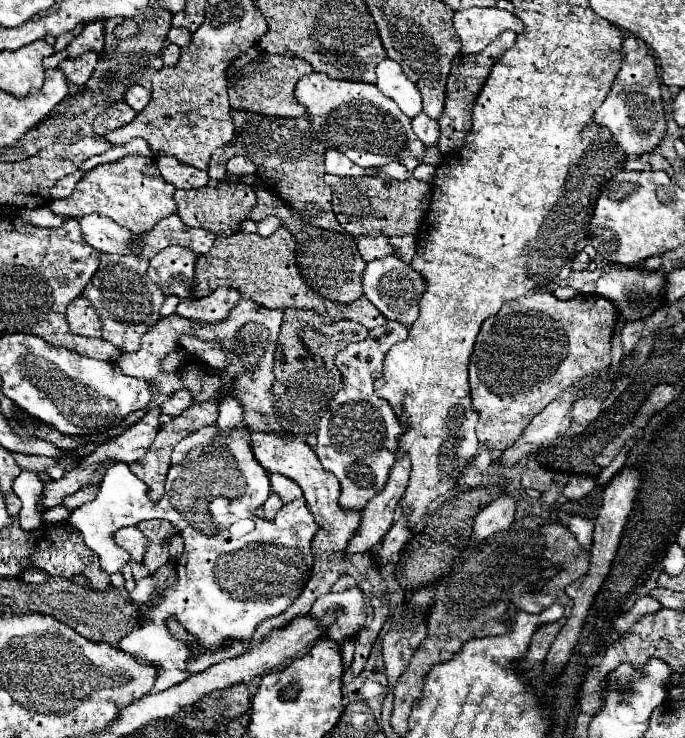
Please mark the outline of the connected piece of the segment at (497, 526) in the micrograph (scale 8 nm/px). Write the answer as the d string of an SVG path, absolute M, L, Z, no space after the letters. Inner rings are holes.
M508 497L496 499L478 513L478 517L474 519L472 535L478 539L486 539L496 531L508 529L514 521L514 511L516 511L516 503L512 499Z

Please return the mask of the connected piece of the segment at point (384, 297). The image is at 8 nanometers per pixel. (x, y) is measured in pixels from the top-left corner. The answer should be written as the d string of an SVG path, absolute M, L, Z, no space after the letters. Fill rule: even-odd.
M388 255L376 261L370 261L362 275L362 291L364 297L386 317L392 321L400 321L402 325L410 327L418 317L418 301L424 293L424 279L412 271L406 263L402 263L398 257Z

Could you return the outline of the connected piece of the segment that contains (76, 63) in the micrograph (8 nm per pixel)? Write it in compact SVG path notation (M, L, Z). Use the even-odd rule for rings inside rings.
M84 53L78 59L66 59L58 65L58 69L64 73L66 81L72 85L84 85L94 71L94 65L98 61L96 53Z

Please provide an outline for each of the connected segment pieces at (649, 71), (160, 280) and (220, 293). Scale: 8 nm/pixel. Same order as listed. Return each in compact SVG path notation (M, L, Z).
M626 37L622 43L622 65L612 83L612 89L606 95L606 101L596 109L594 121L602 127L608 127L612 139L624 149L628 159L652 153L658 149L660 141L666 135L666 113L662 107L660 81L656 75L656 63L644 43L638 43L634 37Z
M184 247L162 249L148 267L148 277L164 291L164 295L178 295L190 299L192 275L196 255Z
M220 287L214 293L210 293L208 297L180 301L176 313L186 319L192 319L192 321L216 323L216 321L222 321L228 317L228 311L238 303L238 299L242 299L242 297L236 289Z

